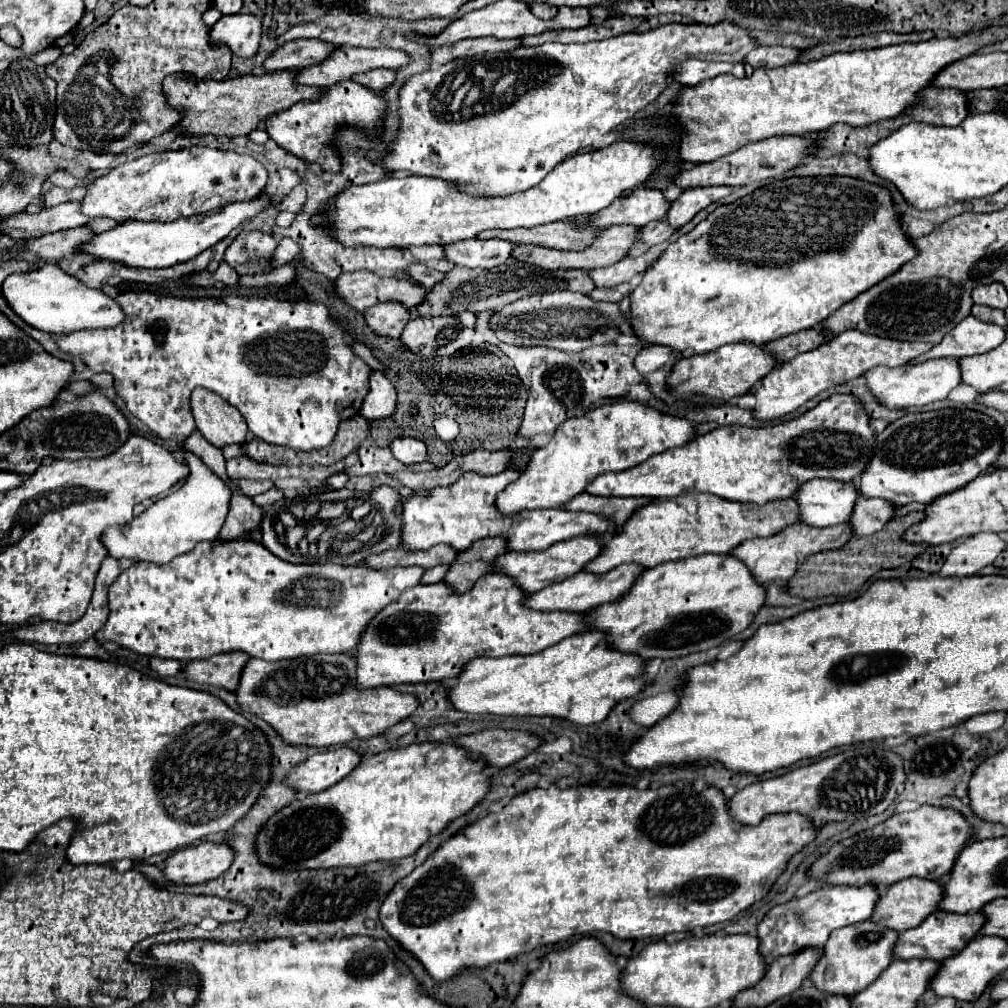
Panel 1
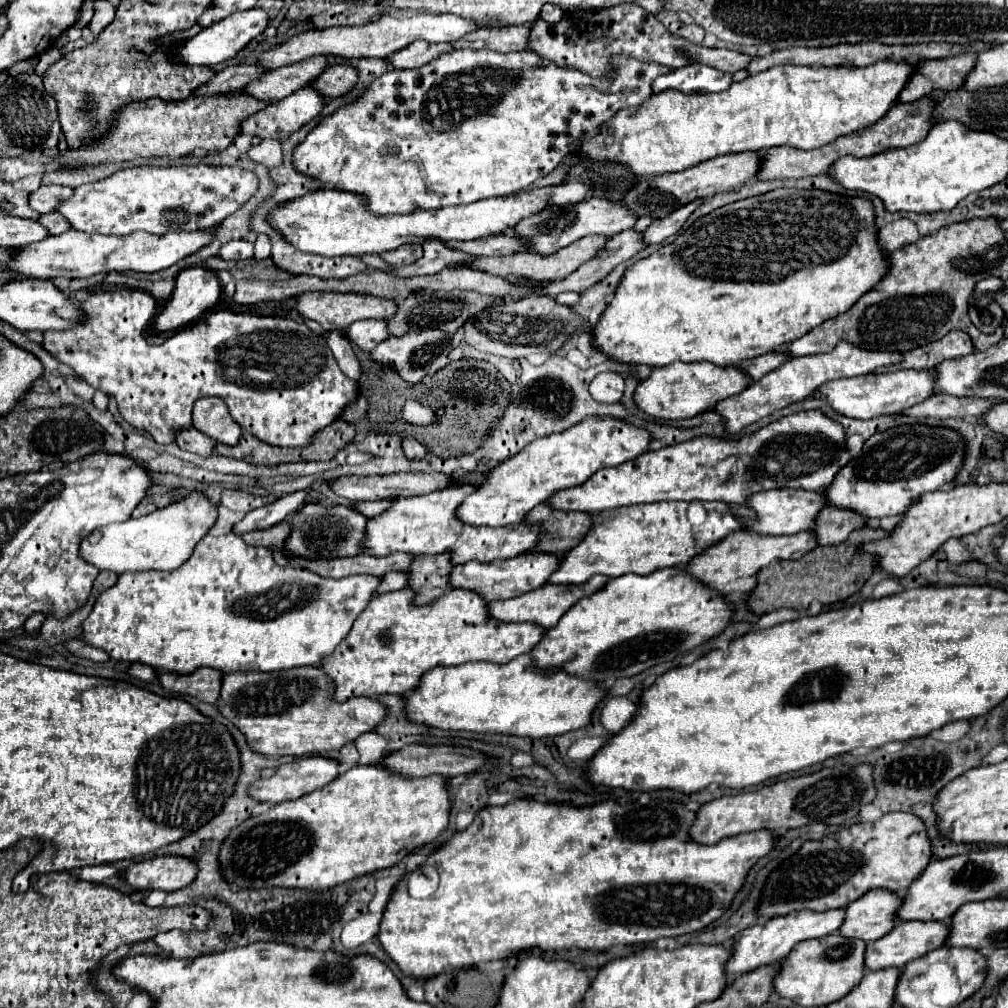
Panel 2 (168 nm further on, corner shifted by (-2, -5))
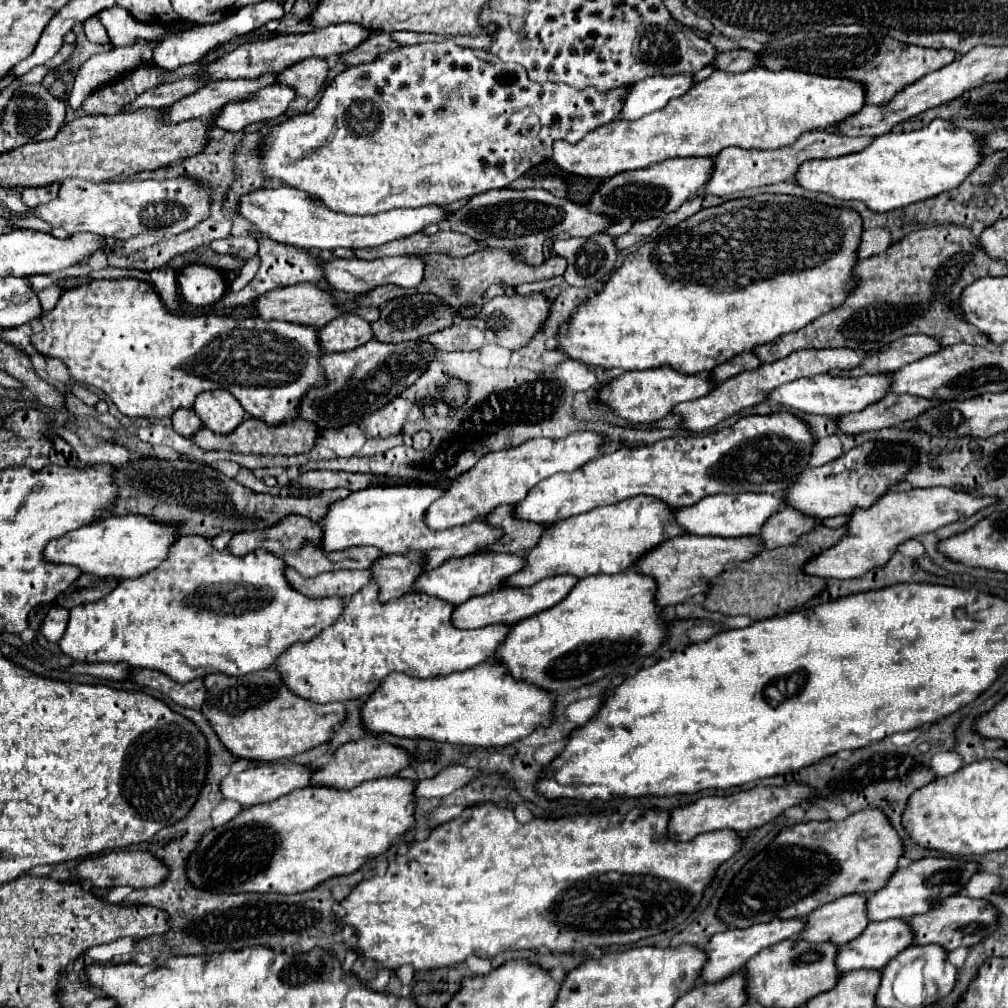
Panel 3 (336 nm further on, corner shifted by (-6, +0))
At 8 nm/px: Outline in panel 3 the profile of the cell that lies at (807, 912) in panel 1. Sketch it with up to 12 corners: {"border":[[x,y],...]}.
{"border":[[802,919],[716,933],[702,947],[700,979],[740,971],[762,949],[792,939]]}

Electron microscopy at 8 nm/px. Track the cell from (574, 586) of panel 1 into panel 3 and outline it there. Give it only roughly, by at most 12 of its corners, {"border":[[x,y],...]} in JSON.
{"border":[[572,575],[504,587],[456,605],[456,629],[512,625],[554,607]]}

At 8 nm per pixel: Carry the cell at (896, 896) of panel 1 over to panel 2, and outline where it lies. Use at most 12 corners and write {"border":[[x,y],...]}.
{"border":[[870,890],[846,908],[840,934],[874,942],[890,934],[902,898]]}

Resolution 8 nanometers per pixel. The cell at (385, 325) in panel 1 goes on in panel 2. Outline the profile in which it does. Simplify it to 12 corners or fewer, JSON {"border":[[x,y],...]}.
{"border":[[358,320],[348,338],[362,350],[390,338],[386,320]]}

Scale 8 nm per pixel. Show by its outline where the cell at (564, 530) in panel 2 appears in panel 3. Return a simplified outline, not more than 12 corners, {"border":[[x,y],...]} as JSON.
{"border":[[500,505],[484,519],[506,537],[490,545],[492,553],[522,555],[536,547],[542,525],[518,521],[510,505]]}

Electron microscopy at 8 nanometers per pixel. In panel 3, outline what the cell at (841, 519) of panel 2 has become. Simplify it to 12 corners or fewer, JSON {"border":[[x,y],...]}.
{"border":[[792,507],[774,513],[758,537],[766,549],[794,543],[820,519]]}

